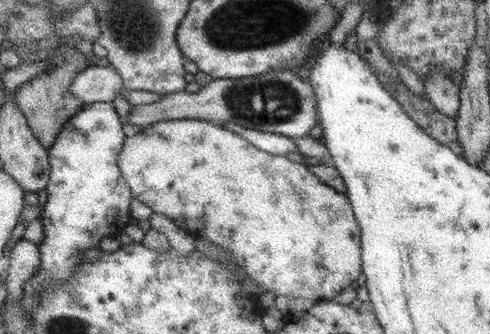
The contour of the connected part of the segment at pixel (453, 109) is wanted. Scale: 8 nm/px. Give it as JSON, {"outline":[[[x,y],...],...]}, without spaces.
{"outline":[[[430,71],[423,80],[425,96],[440,114],[448,118],[458,118],[460,106],[459,86],[449,76],[440,71]]]}

